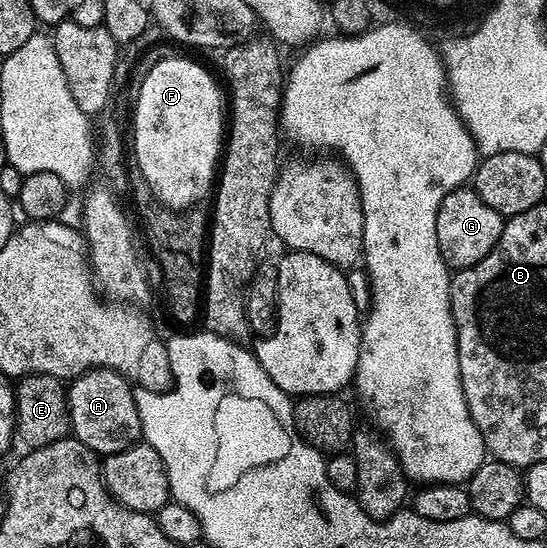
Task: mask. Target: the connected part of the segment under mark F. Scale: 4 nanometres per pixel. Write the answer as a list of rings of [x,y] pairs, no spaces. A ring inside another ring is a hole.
[[[164,58],[161,62],[156,62],[148,70],[148,75],[140,82],[140,91],[136,94],[136,115],[132,118],[132,142],[130,138],[130,146],[136,149],[135,169],[142,172],[142,176],[146,180],[146,184],[150,184],[150,188],[154,192],[154,196],[164,206],[169,206],[172,210],[187,210],[195,207],[199,198],[204,198],[213,193],[214,179],[218,174],[218,163],[222,158],[222,143],[226,138],[226,102],[222,97],[222,90],[216,87],[216,82],[212,79],[212,74],[204,66],[199,66],[196,62],[191,62],[188,58]]]

